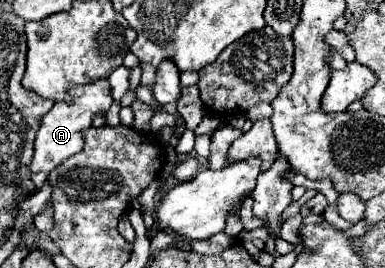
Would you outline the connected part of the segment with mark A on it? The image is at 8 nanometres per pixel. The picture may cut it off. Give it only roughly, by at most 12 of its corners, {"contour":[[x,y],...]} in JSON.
{"contour":[[108,79],[54,103],[36,135],[36,191],[84,147],[82,131],[112,105]]}

